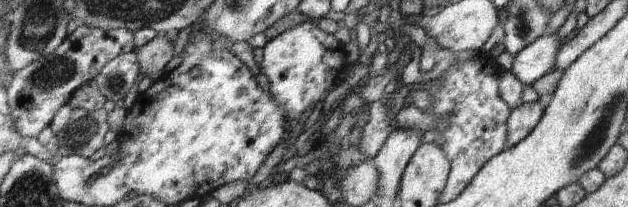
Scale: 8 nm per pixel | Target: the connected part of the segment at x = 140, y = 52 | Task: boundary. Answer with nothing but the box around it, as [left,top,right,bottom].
[135,35,174,82]

